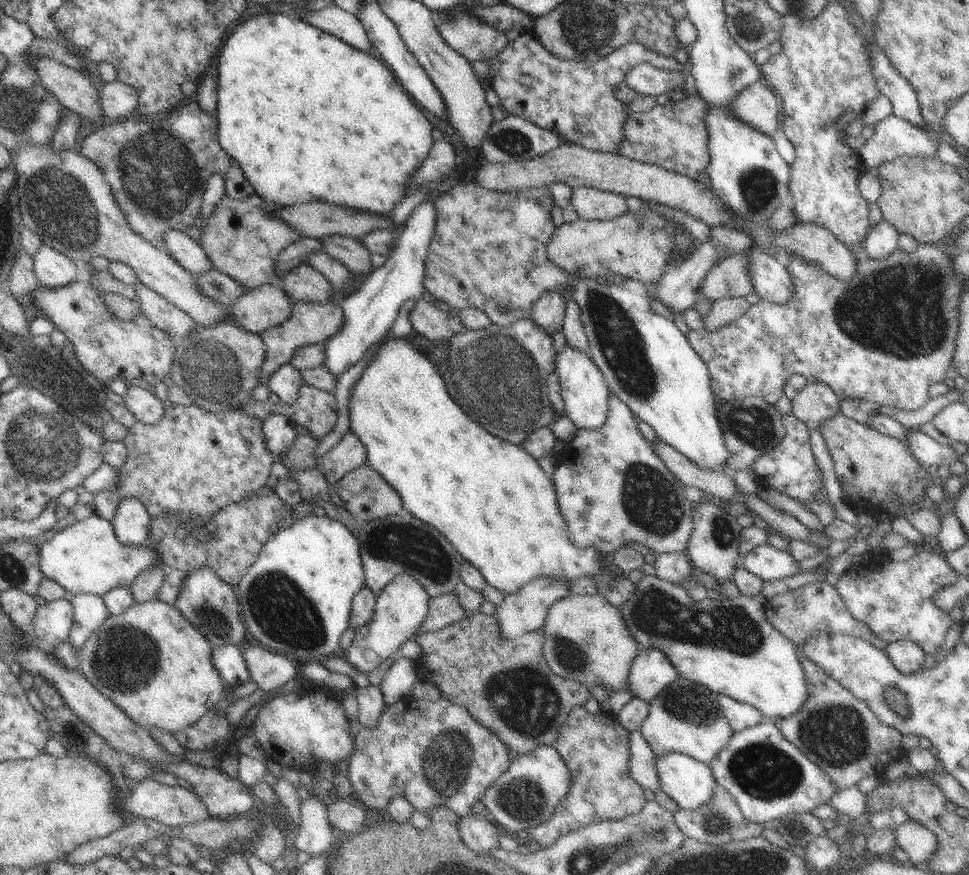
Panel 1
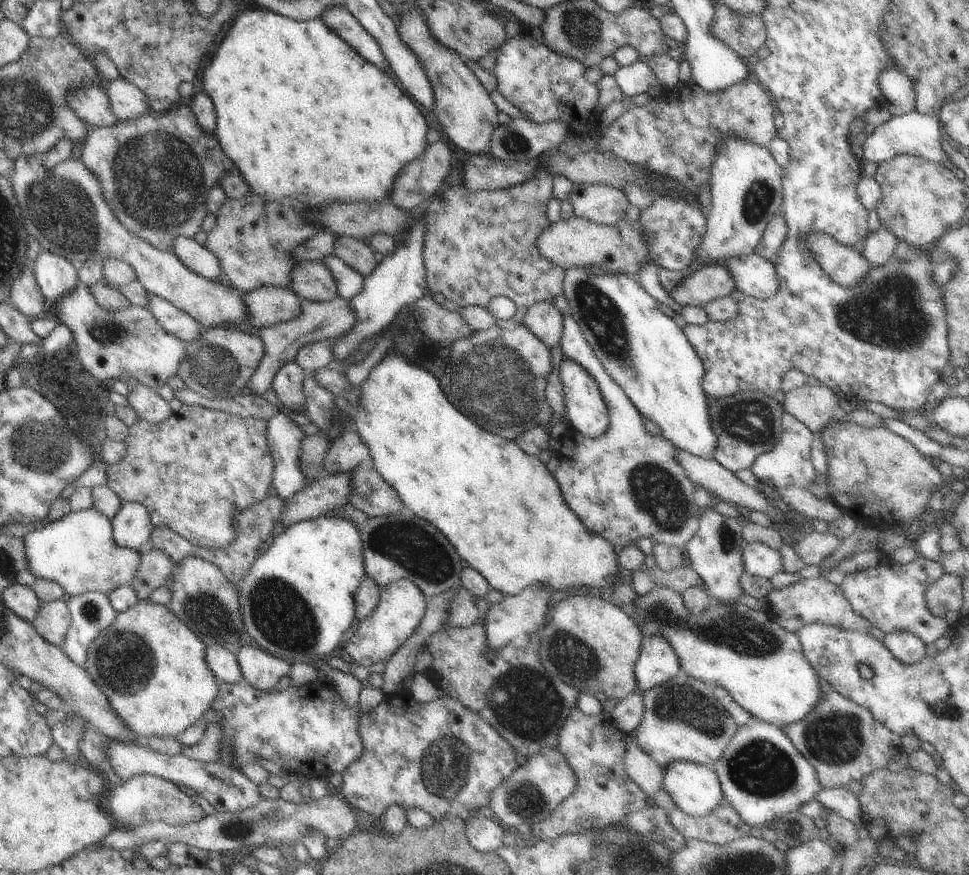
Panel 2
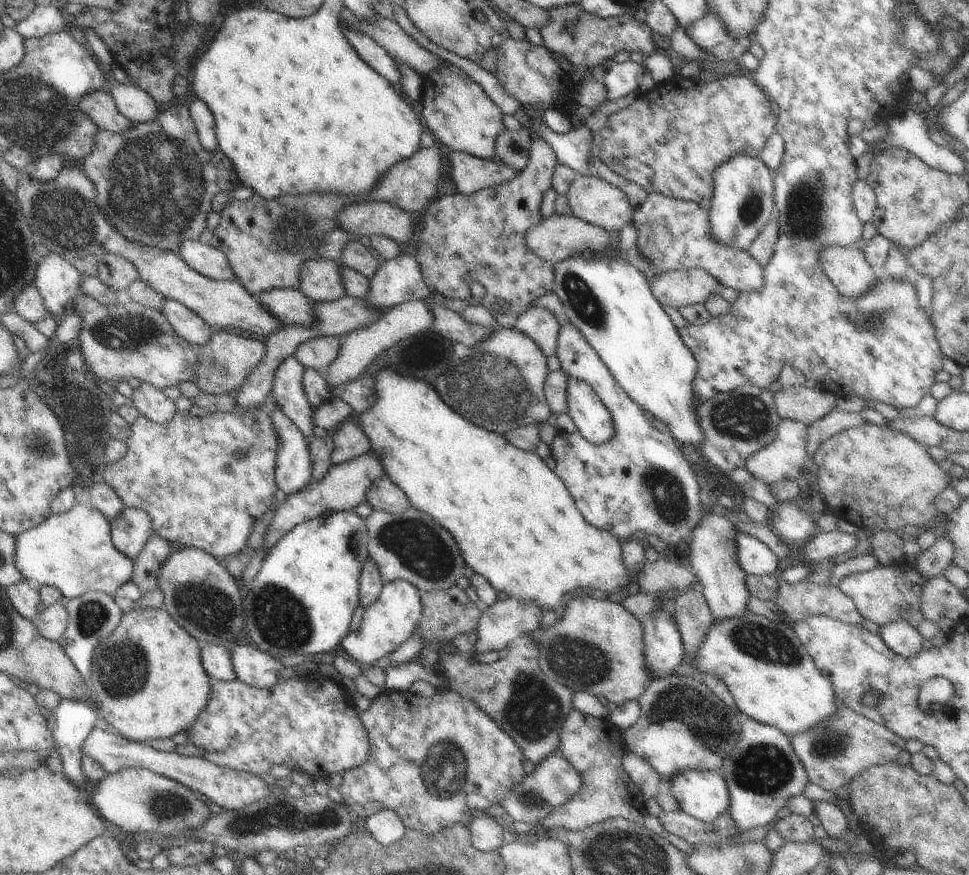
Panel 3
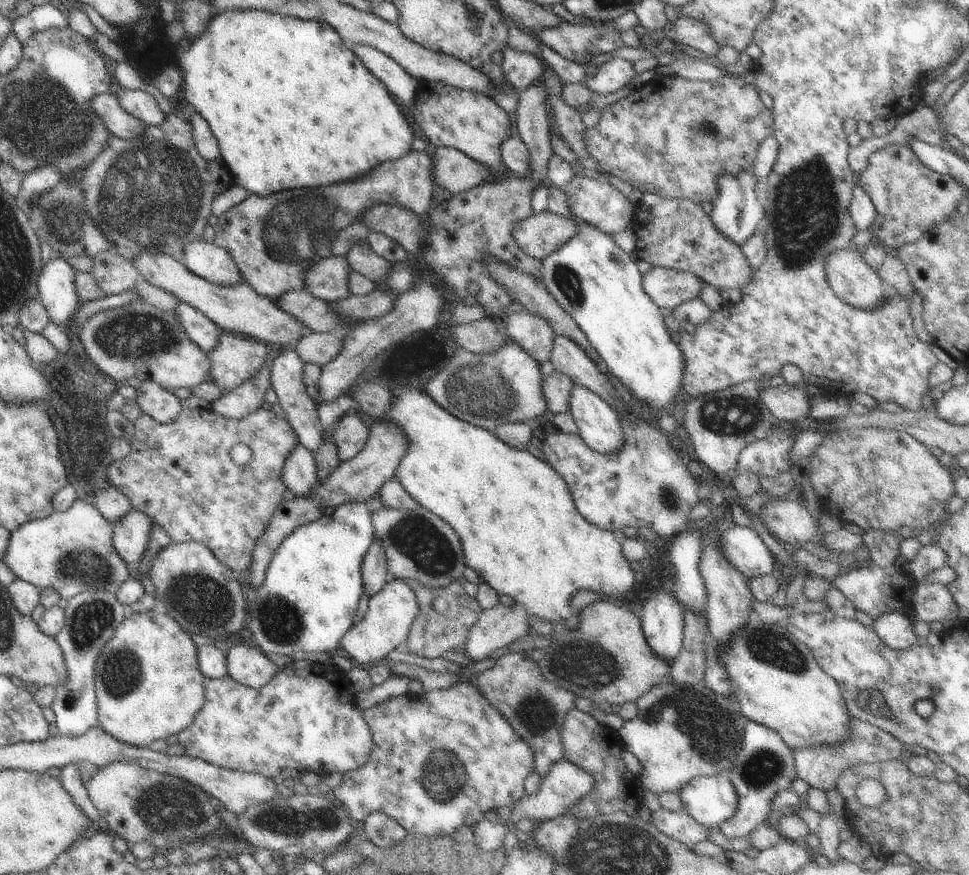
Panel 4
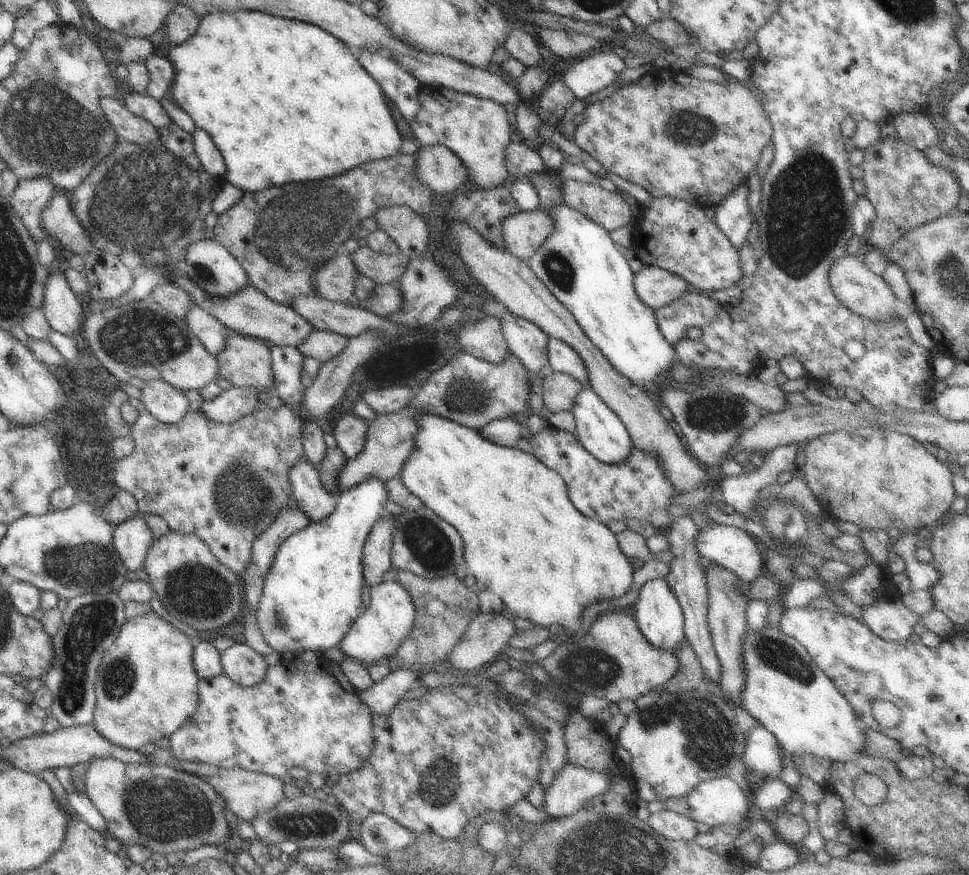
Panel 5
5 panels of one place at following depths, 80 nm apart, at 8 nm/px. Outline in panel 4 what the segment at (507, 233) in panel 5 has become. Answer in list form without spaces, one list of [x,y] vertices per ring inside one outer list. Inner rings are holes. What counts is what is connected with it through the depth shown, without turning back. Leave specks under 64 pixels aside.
[[[549,211],[522,220],[512,232],[518,248],[540,261],[574,238],[574,234],[578,234],[574,217],[564,218]]]

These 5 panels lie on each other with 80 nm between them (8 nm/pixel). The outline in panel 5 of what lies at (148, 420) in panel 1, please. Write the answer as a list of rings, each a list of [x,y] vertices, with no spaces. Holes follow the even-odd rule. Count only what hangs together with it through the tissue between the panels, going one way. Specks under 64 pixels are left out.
[[[152,380],[141,389],[144,411],[154,414],[162,423],[178,423],[190,410],[190,403],[178,388],[164,380]]]

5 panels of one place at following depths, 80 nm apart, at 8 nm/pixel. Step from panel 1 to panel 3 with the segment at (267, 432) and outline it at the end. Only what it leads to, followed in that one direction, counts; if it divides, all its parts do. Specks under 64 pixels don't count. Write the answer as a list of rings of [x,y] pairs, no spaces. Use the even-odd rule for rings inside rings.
[[[280,407],[270,413],[278,437],[275,481],[285,493],[304,490],[310,483],[311,460],[304,433],[284,414]]]

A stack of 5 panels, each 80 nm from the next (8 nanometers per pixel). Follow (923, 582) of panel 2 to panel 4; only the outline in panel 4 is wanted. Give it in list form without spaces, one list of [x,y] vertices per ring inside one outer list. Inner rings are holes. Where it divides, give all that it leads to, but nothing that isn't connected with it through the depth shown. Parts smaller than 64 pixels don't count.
[[[871,564],[860,569],[842,571],[836,579],[832,580],[832,586],[846,596],[857,610],[868,614],[873,620],[890,610],[912,614],[912,594],[914,594],[916,583],[910,573],[898,564],[887,568],[879,568]]]

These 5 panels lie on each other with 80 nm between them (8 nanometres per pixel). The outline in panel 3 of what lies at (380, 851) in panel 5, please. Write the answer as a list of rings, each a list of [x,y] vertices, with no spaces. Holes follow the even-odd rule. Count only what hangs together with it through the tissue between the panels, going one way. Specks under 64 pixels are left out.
[[[384,810],[370,816],[364,822],[366,830],[380,846],[389,846],[404,837],[406,828],[400,816],[392,810]]]

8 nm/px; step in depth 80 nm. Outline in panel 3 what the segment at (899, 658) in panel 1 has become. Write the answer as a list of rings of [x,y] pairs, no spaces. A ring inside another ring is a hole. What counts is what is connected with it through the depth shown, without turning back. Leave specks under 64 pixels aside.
[[[892,620],[880,626],[880,636],[886,646],[901,656],[916,656],[923,648],[924,638],[906,620]]]

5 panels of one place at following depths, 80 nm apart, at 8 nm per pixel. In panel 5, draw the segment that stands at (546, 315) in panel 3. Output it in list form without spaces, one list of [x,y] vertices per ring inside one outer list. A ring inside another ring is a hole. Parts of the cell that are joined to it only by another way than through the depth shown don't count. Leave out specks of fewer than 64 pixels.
[[[512,313],[501,318],[501,326],[509,352],[524,364],[529,373],[550,371],[547,345],[551,337],[546,332]]]

